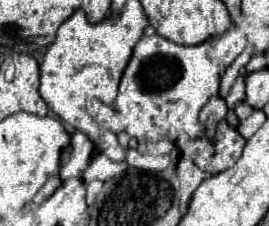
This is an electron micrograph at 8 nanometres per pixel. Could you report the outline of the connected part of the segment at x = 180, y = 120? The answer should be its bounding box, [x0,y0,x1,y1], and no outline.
[86,23,248,143]

